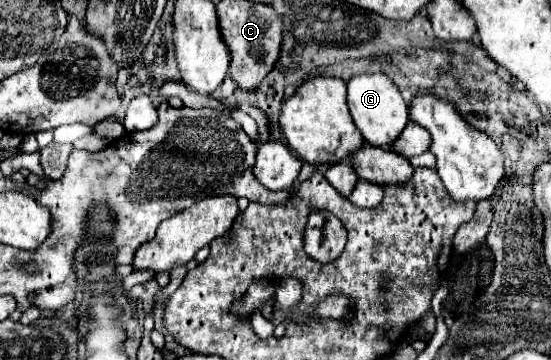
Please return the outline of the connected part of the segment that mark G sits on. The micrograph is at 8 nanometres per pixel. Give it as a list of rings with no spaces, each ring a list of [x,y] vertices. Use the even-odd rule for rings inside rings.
[[[382,73],[374,75],[356,75],[348,81],[348,107],[350,115],[362,133],[364,141],[374,147],[388,147],[400,133],[404,131],[408,123],[408,107],[398,91],[398,87],[392,83],[390,77]]]

